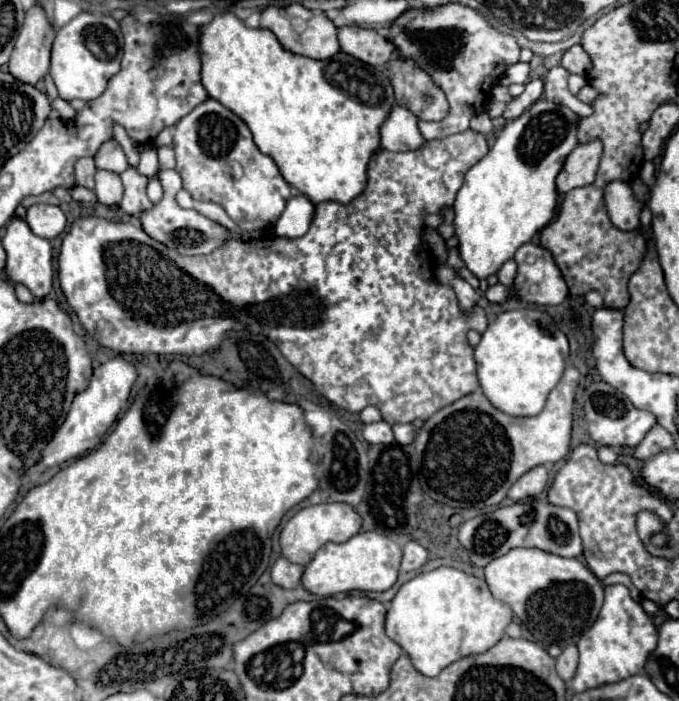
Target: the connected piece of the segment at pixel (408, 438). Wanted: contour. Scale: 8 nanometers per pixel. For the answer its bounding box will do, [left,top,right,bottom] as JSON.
[392,423,414,445]

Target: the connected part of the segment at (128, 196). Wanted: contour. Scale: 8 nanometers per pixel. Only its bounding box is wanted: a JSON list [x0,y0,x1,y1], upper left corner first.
[110,167,154,223]

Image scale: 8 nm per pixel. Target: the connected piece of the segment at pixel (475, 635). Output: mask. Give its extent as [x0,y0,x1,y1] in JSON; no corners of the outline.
[386,567,514,677]

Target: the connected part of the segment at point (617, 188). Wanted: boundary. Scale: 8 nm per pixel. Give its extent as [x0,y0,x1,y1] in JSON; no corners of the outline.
[604,181,642,231]

